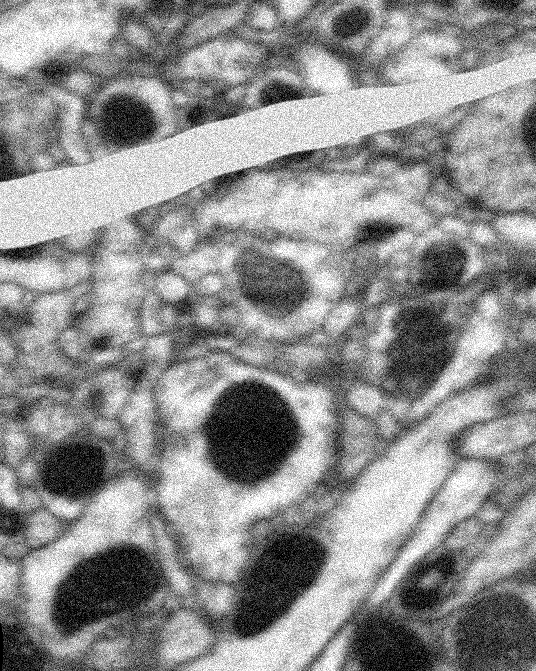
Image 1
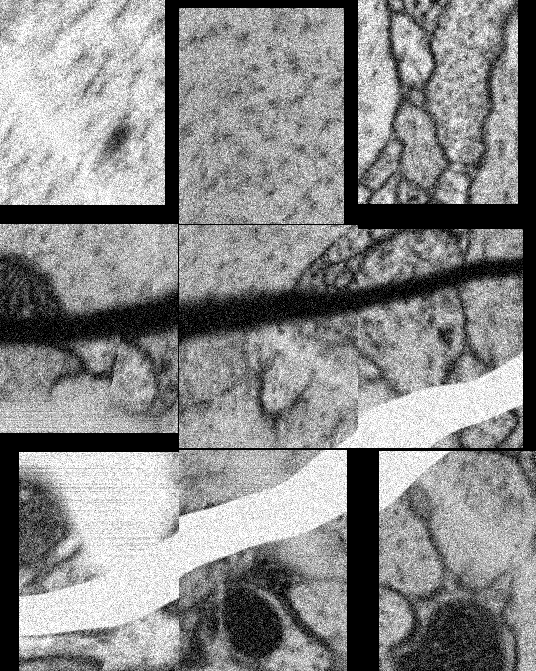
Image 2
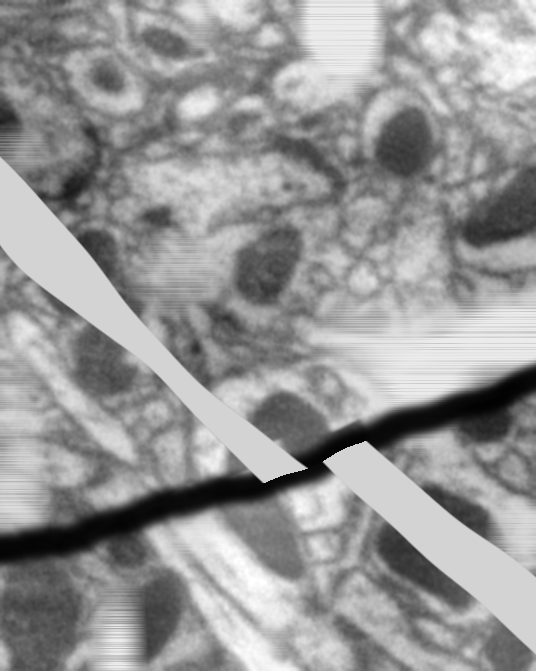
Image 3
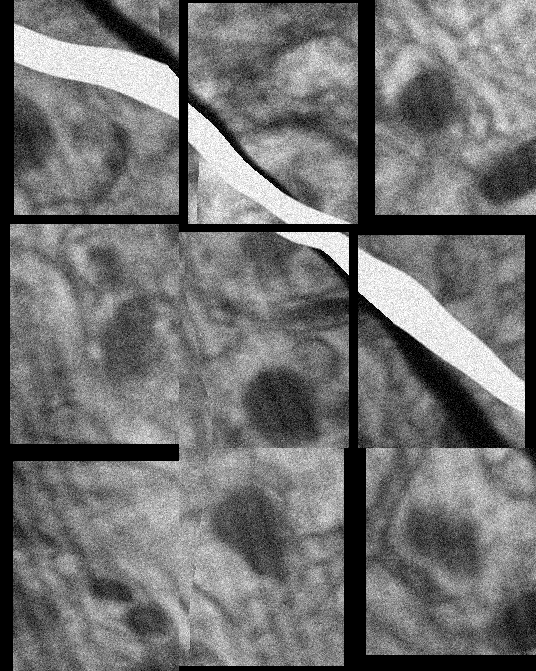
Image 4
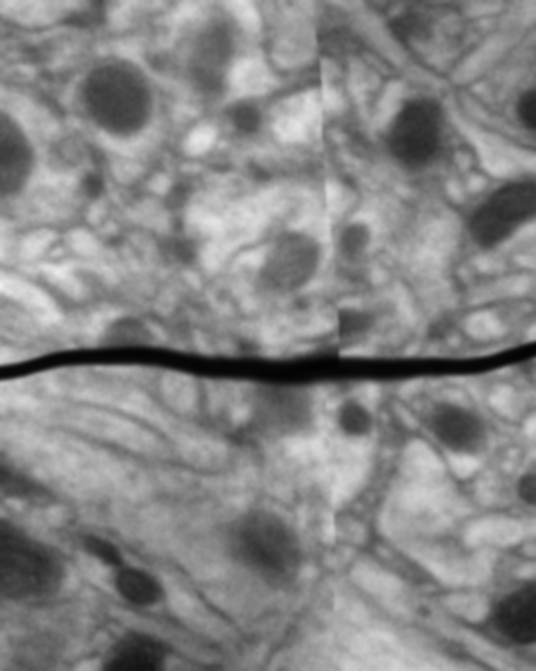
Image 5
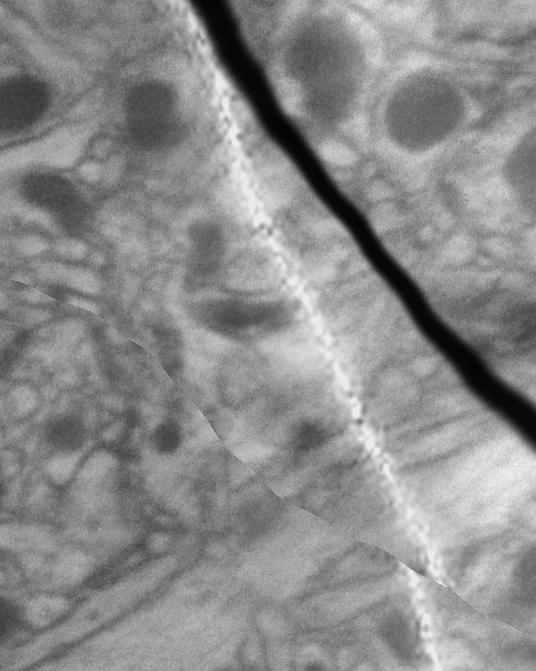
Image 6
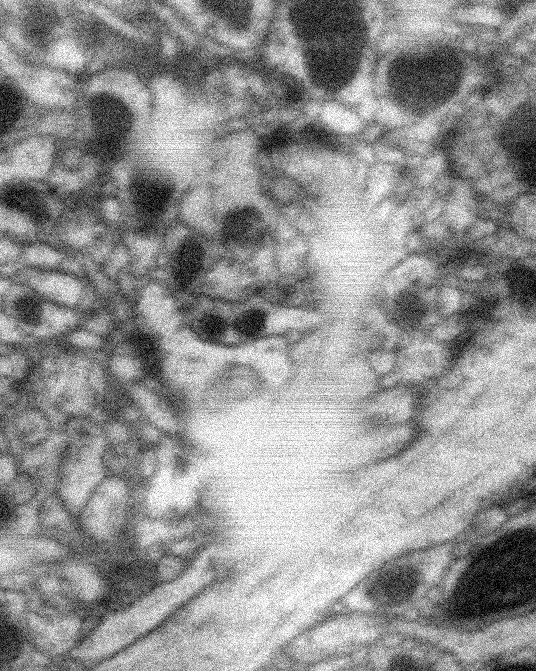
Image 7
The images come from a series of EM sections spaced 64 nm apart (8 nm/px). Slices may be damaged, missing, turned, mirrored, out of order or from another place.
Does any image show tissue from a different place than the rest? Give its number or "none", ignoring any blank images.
2

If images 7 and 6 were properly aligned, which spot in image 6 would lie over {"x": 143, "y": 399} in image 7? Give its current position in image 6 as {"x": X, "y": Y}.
{"x": 133, "y": 370}

